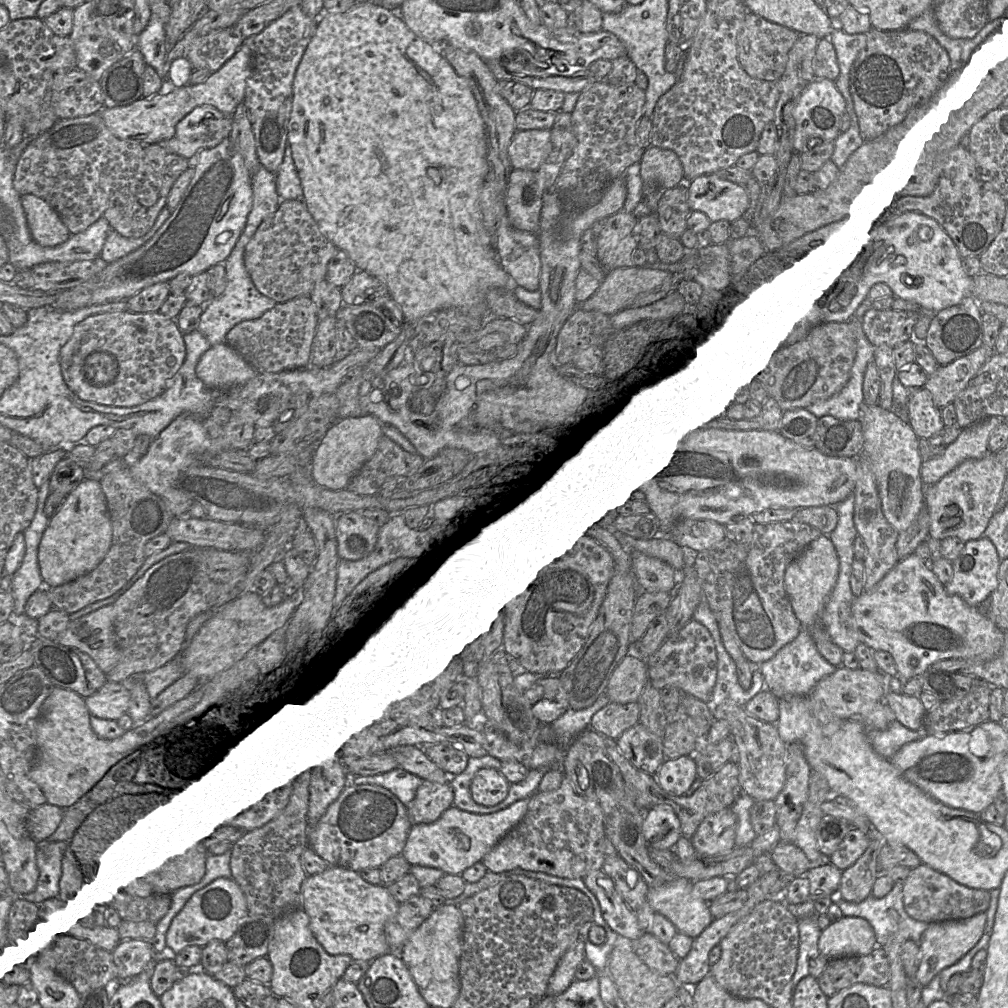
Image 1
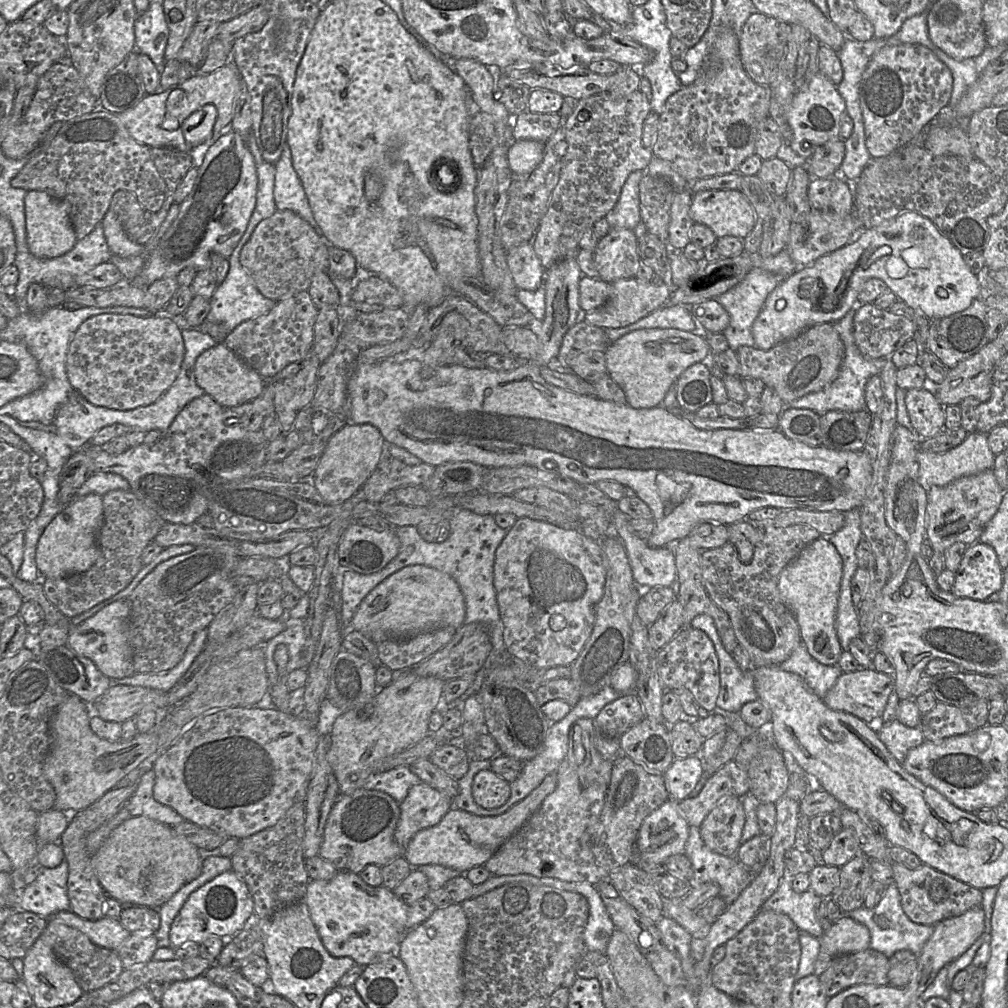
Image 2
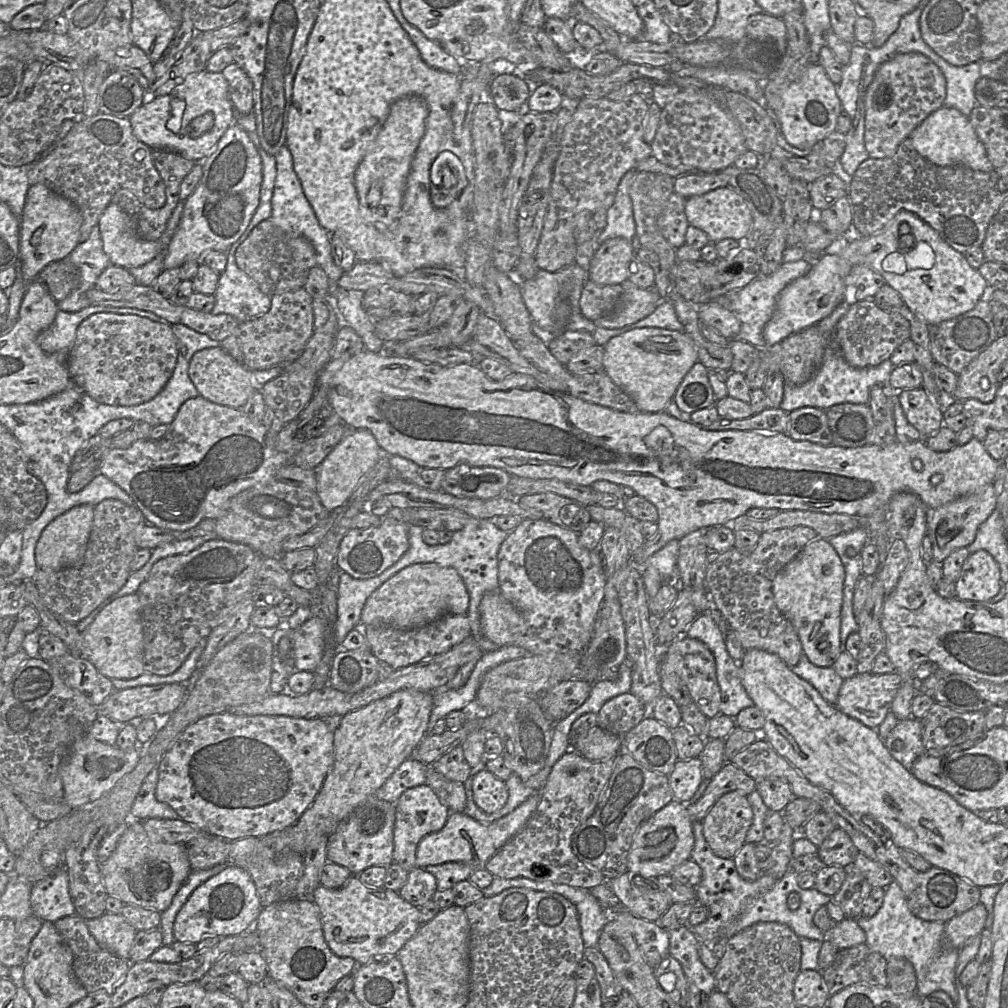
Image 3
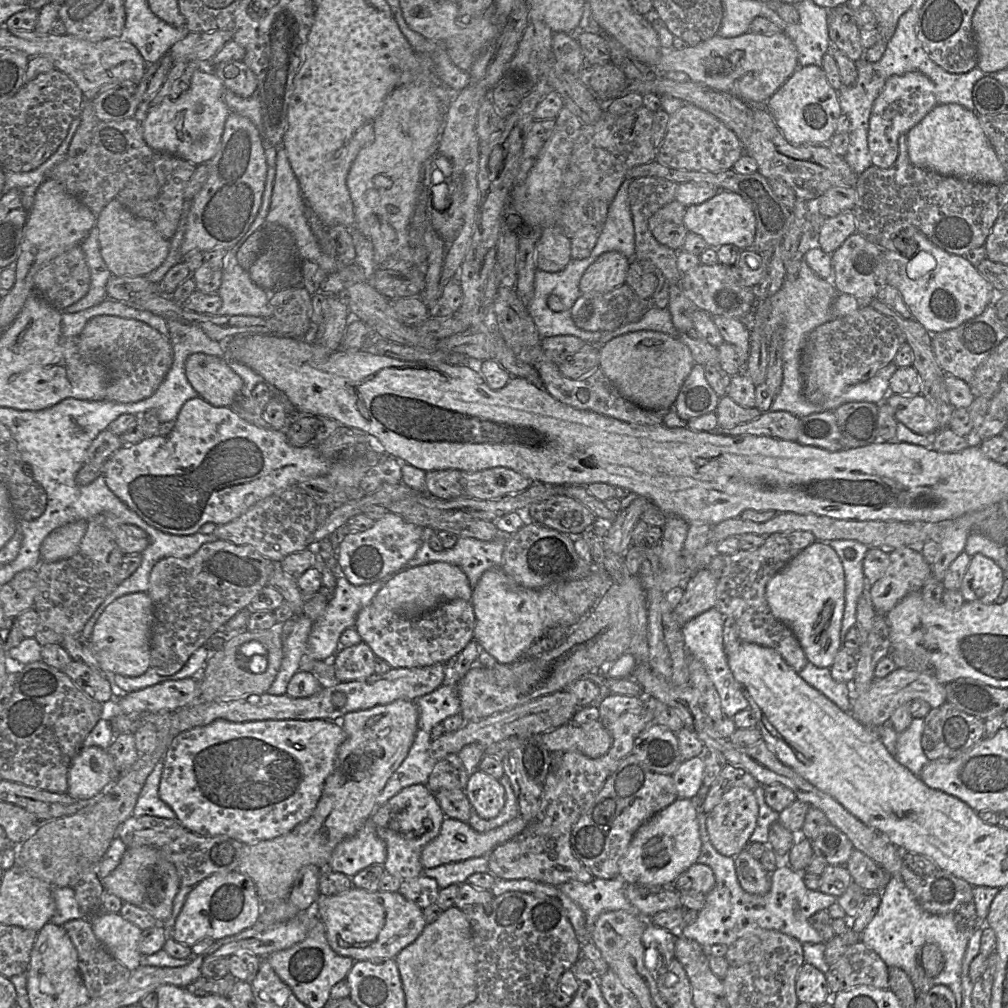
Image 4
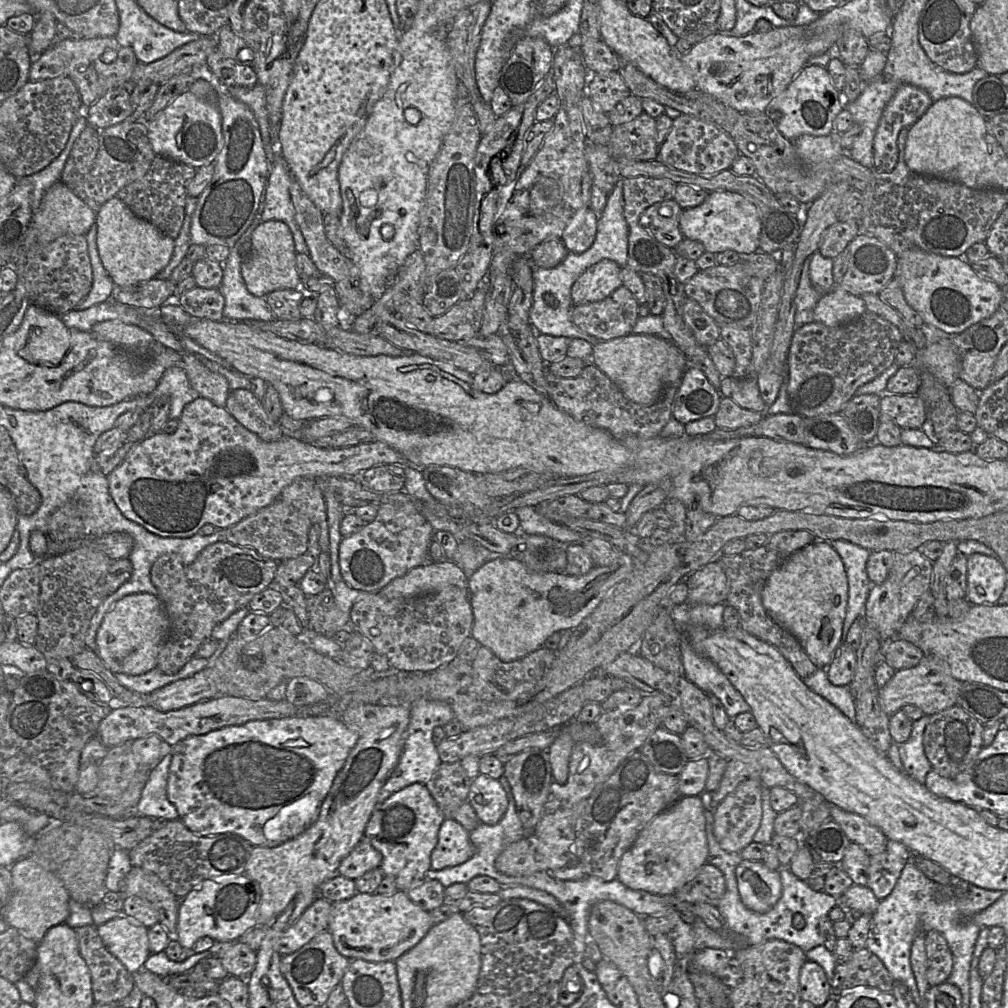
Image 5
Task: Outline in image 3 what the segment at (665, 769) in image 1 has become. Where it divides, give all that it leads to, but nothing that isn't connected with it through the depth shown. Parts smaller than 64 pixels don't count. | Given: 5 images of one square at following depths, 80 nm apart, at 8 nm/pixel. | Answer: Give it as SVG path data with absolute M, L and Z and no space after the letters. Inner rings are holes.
M699 757L677 760L668 775L673 800L687 804L691 802L702 780L702 762Z

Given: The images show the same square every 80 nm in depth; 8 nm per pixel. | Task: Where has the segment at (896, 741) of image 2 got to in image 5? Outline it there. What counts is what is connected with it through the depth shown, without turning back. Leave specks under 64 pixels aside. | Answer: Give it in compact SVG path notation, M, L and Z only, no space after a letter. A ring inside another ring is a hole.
M924 714L920 719L913 721L908 740L897 744L905 772L921 784L925 783L926 775L932 770L923 746L923 733L929 723L929 717Z

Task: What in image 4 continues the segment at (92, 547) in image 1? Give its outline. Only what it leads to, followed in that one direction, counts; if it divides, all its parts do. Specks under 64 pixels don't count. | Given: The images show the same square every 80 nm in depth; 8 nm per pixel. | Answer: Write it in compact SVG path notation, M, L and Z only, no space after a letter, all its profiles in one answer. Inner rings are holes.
M80 520L52 531L41 544L41 560L57 562L73 557L79 550L80 542L87 527L88 522Z

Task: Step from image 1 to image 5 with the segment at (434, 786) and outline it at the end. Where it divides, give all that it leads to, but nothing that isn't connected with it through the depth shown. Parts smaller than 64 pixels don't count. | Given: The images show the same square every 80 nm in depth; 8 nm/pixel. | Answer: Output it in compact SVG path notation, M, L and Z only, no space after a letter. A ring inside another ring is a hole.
M413 783L399 790L374 807L365 827L364 837L382 854L380 868L384 877L390 878L398 890L407 892L425 879L426 872L431 869L431 852L437 844L439 829L445 819L427 787L421 783Z

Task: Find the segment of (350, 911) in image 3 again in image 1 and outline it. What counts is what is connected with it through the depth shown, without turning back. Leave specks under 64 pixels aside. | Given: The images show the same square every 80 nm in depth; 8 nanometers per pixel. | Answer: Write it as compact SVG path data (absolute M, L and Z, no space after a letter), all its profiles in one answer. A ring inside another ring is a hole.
M330 865L319 874L307 876L301 886L301 908L309 916L310 929L316 940L328 954L347 954L353 960L372 961L392 952L385 937L385 925L396 914L399 904L385 885L370 884L359 872L339 866Z

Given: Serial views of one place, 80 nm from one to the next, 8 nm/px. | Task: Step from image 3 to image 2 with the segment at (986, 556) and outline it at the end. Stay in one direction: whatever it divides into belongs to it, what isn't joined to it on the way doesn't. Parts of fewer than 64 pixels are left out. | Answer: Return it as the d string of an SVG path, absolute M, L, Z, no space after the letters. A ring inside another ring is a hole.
M977 541L968 546L958 569L951 593L958 597L985 601L1003 584L1003 569L994 548Z

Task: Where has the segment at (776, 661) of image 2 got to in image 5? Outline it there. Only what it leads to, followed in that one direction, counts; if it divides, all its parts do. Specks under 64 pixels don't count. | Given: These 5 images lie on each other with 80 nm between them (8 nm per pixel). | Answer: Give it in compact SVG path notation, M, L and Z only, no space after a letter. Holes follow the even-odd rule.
M806 530L780 531L769 537L761 547L745 550L734 556L721 553L714 560L721 564L729 583L729 593L725 604L733 606L739 613L740 628L745 632L775 646L792 665L797 675L804 679L818 668L809 658L800 642L788 630L784 629L767 614L761 600L762 589L770 574L778 568L790 555L812 543L816 538Z

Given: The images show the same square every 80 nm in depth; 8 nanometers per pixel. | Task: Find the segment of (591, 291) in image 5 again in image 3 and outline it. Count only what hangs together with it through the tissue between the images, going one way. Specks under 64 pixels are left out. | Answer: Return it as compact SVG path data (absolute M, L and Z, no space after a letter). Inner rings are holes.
M612 238L598 245L587 279L599 285L621 285L628 280L636 255L636 244L624 238Z

